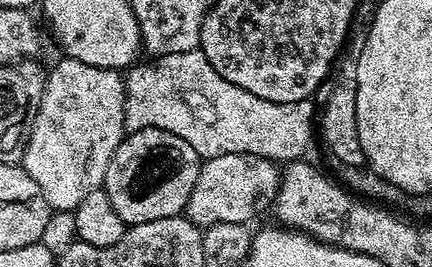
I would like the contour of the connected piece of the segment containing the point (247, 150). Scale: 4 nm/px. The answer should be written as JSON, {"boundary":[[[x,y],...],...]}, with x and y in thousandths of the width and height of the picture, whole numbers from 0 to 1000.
{"boundary":[[[458,187],[419,202],[382,202],[343,221],[343,240],[315,236],[292,273],[289,341],[294,363],[285,386],[289,412],[287,483],[361,479],[391,487],[391,502],[410,502],[465,592],[519,584],[521,577],[558,577],[560,584],[616,584],[620,599],[683,599],[711,569],[720,539],[720,494],[734,479],[734,404],[720,375],[699,375],[676,390],[613,382],[595,367],[595,352],[576,352],[576,337],[558,337],[558,322],[539,322],[539,307],[521,307],[493,247]]]}

